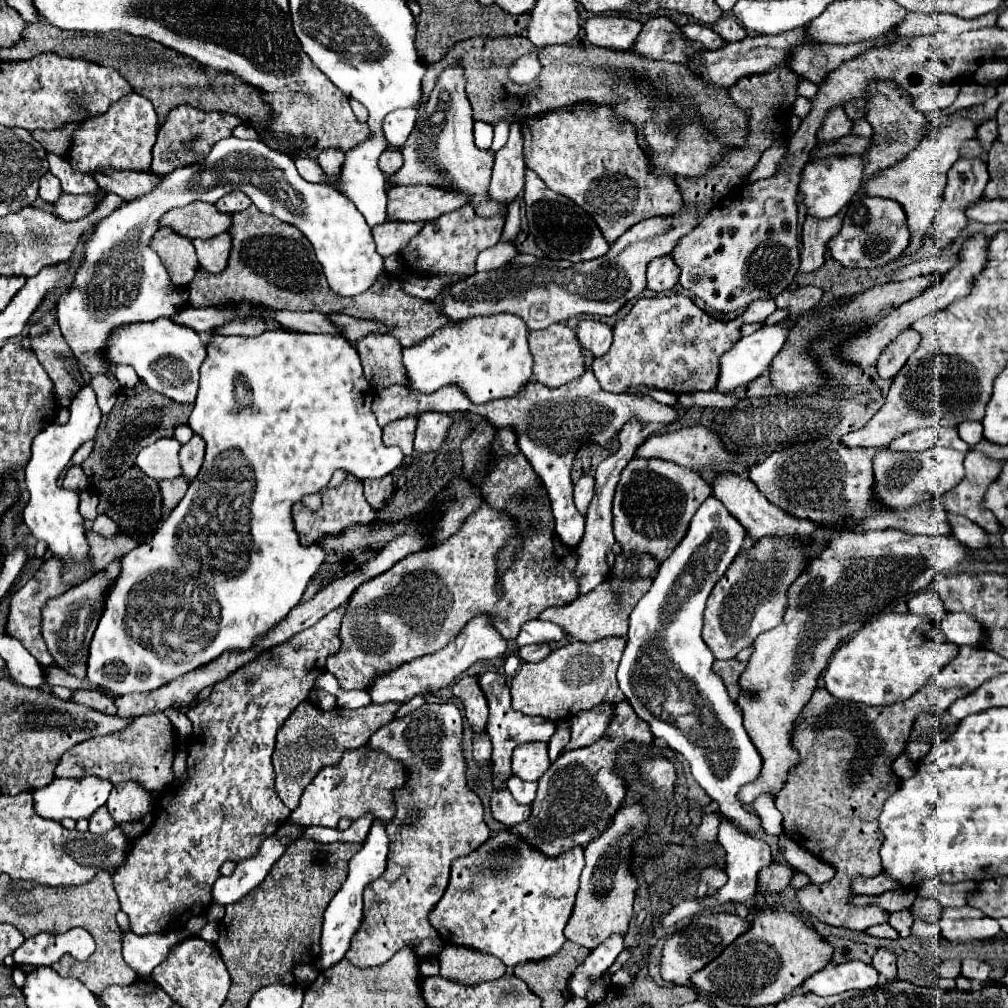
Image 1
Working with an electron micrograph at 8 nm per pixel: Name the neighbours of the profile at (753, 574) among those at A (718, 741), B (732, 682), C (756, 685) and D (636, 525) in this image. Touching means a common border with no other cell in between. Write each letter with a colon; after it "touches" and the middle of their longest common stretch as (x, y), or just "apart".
A: touches (708, 598)
B: touches (725, 659)
C: touches (785, 604)
D: apart

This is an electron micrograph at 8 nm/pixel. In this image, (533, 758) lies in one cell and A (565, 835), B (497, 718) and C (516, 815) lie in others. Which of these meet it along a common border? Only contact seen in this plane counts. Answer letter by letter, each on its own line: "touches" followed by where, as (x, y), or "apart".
A: touches (544, 772)
B: touches (520, 744)
C: apart

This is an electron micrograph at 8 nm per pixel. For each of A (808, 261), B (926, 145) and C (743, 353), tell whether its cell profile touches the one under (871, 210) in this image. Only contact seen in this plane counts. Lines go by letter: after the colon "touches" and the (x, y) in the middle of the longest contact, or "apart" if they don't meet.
A: touches (837, 233)
B: touches (904, 213)
C: apart

